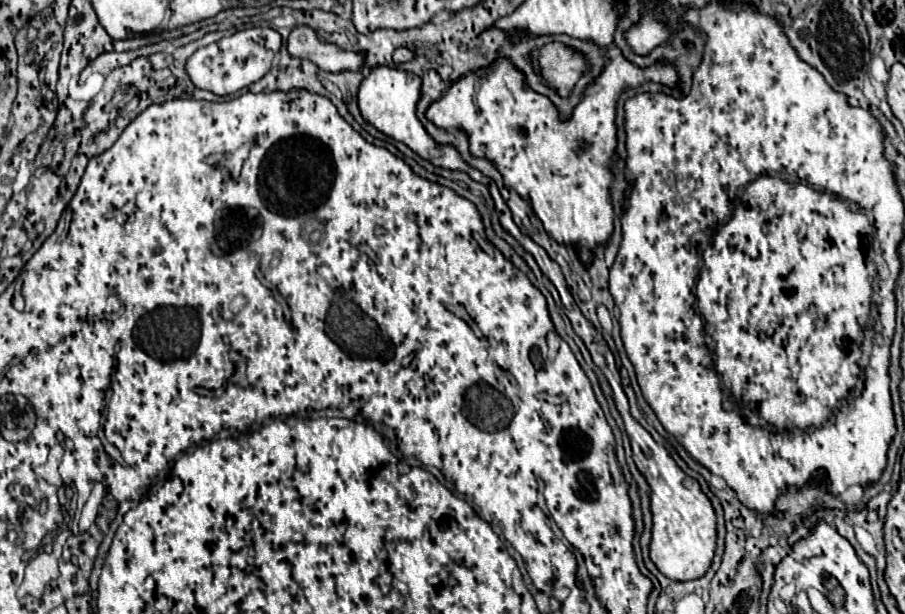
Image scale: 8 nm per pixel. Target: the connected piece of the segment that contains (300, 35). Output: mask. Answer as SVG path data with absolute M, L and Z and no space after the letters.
M294 27L288 37L288 53L296 59L308 59L316 63L320 69L336 73L336 71L356 71L362 65L362 55L354 55L350 51L342 51L332 43L324 43L318 39L314 29L310 27Z

